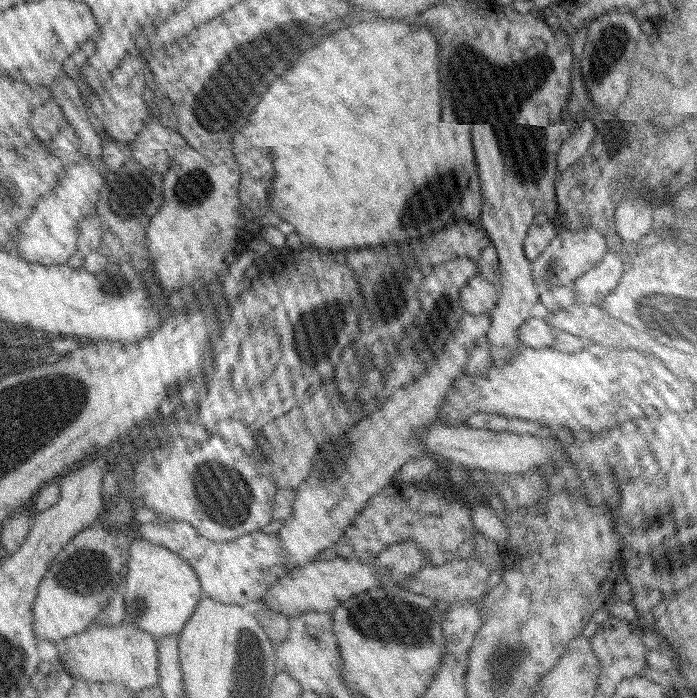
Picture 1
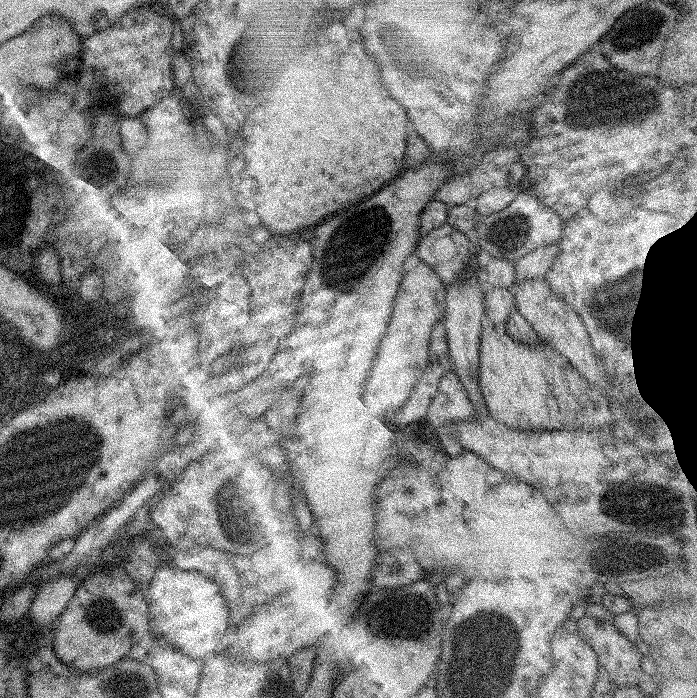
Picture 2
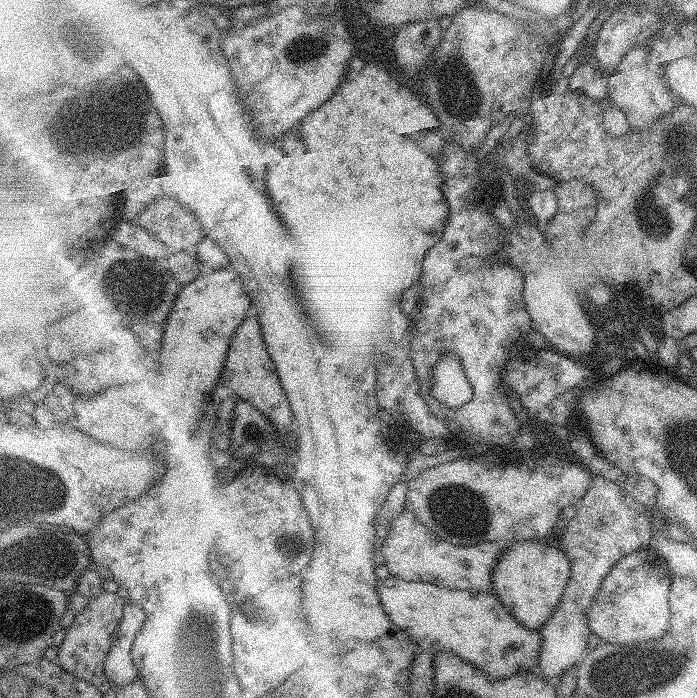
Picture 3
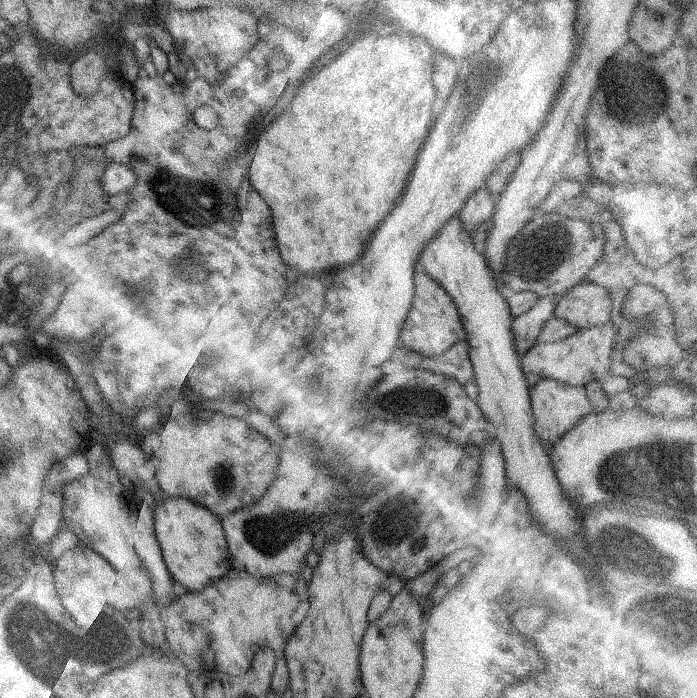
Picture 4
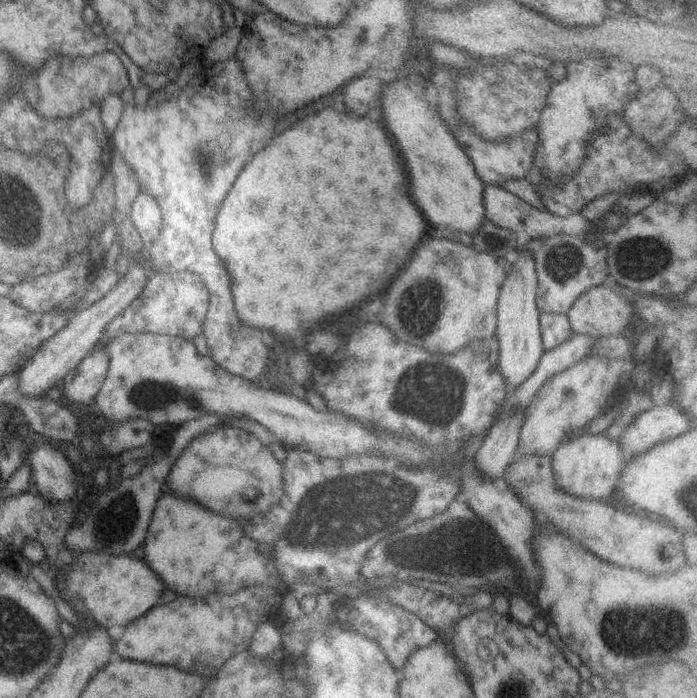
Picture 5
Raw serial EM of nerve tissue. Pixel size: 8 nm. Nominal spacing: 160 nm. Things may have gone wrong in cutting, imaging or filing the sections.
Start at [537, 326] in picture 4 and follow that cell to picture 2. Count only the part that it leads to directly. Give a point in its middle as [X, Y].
[535, 265]

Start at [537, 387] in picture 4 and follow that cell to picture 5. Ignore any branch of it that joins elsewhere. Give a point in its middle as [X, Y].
[585, 466]

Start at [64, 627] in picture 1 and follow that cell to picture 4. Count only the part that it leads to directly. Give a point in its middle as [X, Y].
[95, 597]

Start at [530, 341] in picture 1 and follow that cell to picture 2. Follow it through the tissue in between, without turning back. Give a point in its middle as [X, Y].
[499, 303]

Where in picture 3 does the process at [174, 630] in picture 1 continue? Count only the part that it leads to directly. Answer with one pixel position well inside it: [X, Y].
[529, 579]

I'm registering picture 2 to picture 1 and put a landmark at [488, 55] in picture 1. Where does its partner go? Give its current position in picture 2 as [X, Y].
[455, 62]

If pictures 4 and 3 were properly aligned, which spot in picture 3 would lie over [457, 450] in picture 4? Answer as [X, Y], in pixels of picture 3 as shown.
[232, 495]

